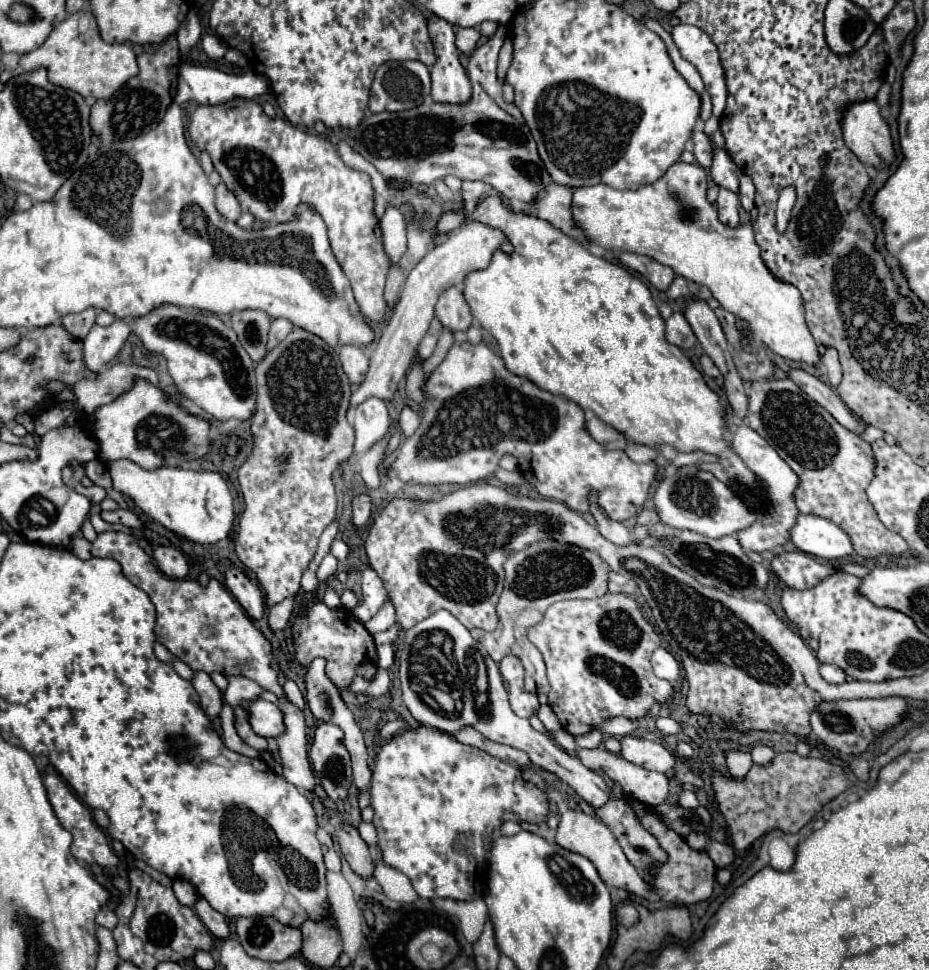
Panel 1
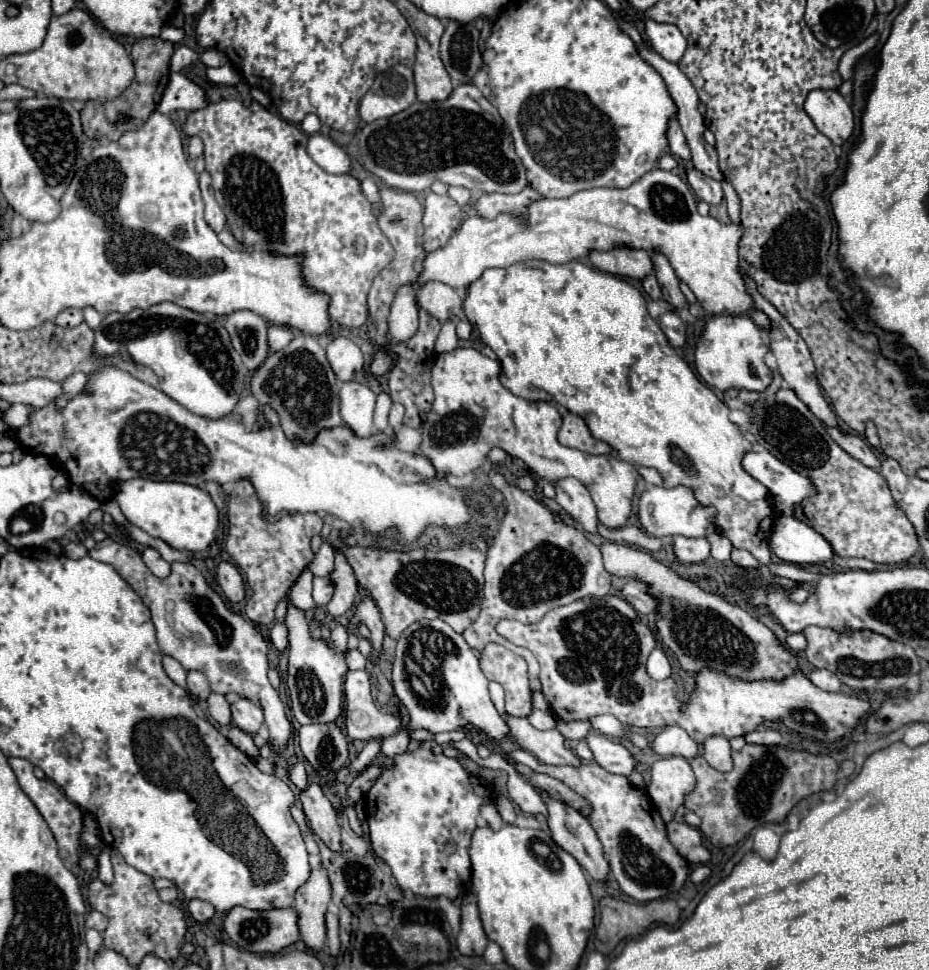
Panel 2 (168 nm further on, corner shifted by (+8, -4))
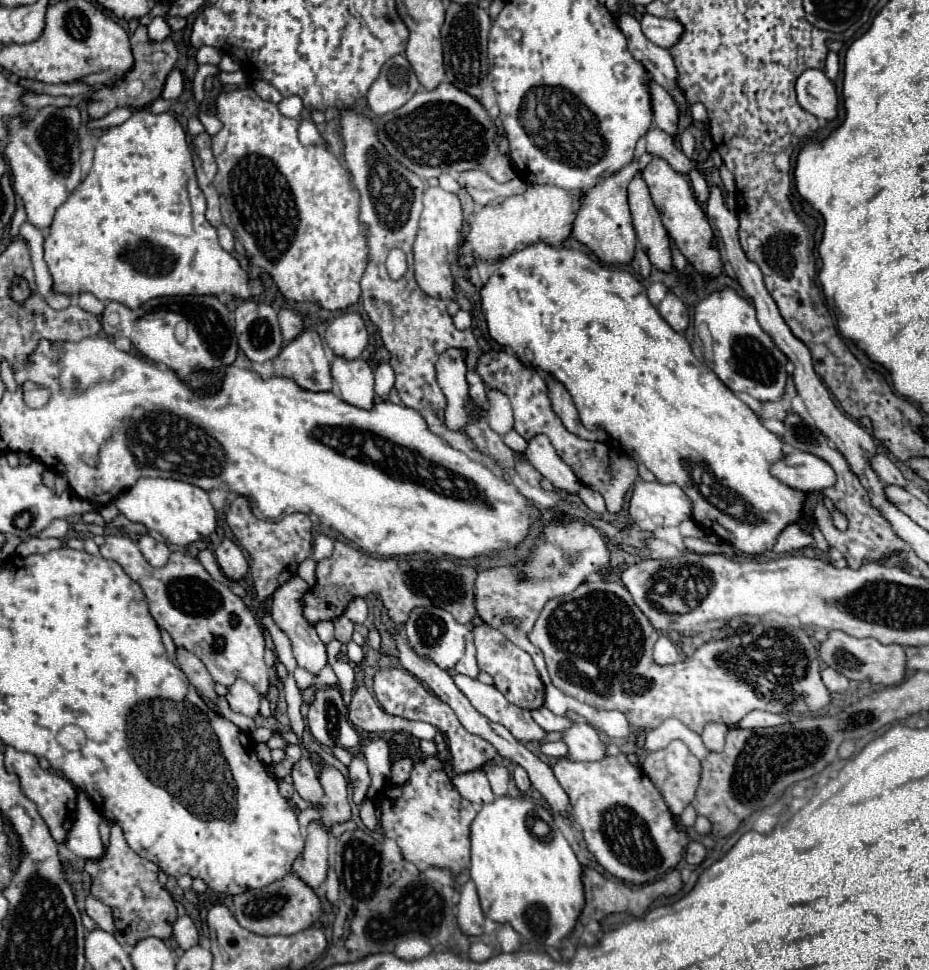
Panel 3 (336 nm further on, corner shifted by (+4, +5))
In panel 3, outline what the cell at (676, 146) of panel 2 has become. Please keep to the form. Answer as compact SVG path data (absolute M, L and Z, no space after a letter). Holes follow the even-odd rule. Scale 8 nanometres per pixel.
M649 80L649 94L651 94L651 110L653 110L653 124L665 130L667 134L677 134L677 120L679 110L671 94L663 90L655 80Z

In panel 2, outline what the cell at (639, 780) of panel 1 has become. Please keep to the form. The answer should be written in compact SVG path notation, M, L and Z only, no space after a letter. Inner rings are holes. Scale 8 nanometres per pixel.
M507 717L507 725L511 729L507 741L527 749L539 761L547 765L571 765L571 767L581 765L581 759L571 749L565 747L565 737L557 729L539 731L525 717Z

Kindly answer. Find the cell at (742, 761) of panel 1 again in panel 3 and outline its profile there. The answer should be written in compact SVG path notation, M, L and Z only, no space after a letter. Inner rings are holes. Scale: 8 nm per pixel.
M709 722L701 732L705 748L711 750L711 752L721 752L723 746L725 746L727 730L729 730L729 726L723 726L723 724L717 724L717 722Z

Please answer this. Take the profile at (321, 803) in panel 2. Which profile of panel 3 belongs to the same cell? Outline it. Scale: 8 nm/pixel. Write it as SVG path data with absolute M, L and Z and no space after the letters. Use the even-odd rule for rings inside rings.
M301 758L299 762L293 764L291 768L291 778L293 778L293 788L297 790L297 794L311 802L311 804L319 804L323 798L323 788L319 784L317 772L313 770L311 762L307 758Z

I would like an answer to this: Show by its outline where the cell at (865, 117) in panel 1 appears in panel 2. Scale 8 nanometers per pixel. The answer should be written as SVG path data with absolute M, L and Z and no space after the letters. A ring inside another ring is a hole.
M811 91L805 99L805 111L817 125L817 129L841 147L855 131L855 117L851 105L839 95L839 91Z

